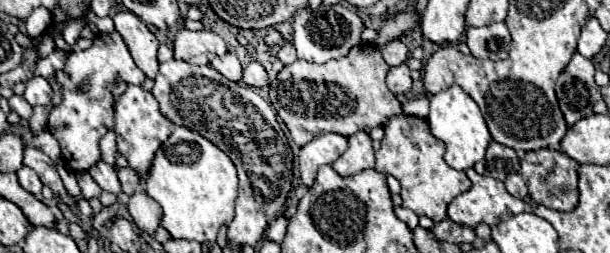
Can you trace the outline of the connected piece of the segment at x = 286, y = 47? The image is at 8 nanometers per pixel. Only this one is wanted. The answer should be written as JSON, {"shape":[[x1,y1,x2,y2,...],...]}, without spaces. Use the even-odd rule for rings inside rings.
{"shape":[[283,42,279,48,277,48,277,58,283,62,283,64,293,64,297,60,297,54,295,54,295,48,291,42]]}

